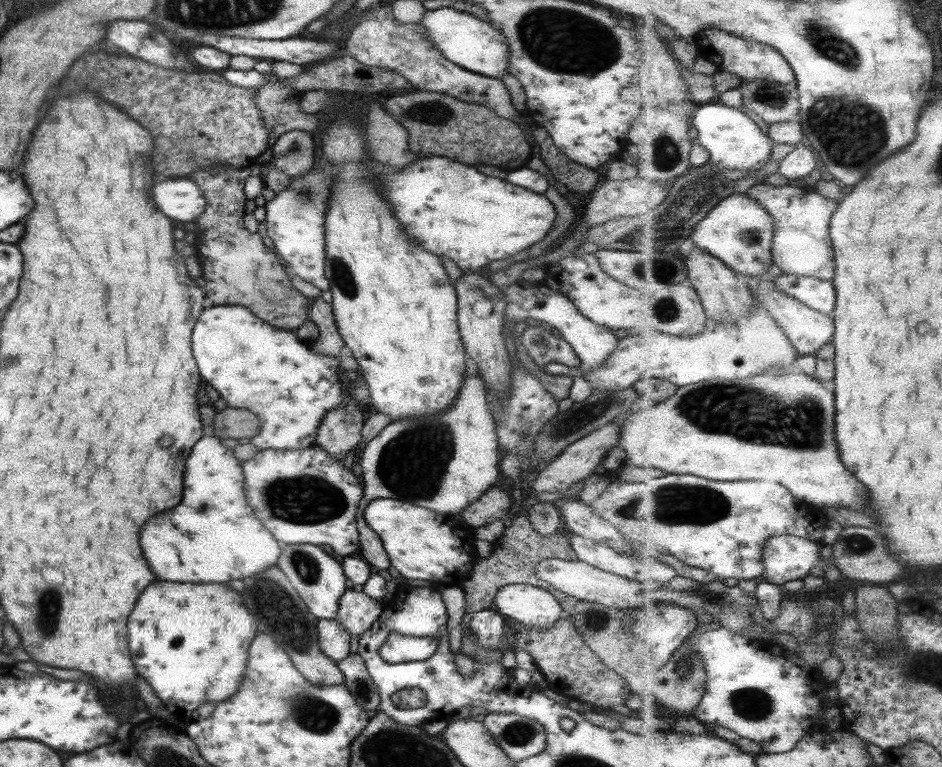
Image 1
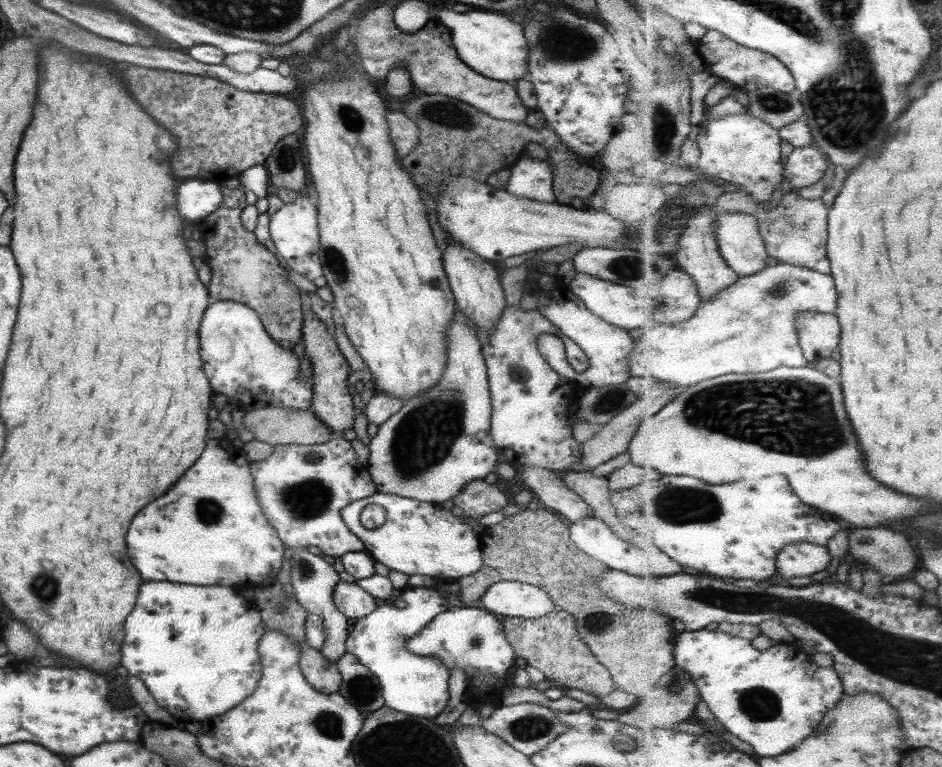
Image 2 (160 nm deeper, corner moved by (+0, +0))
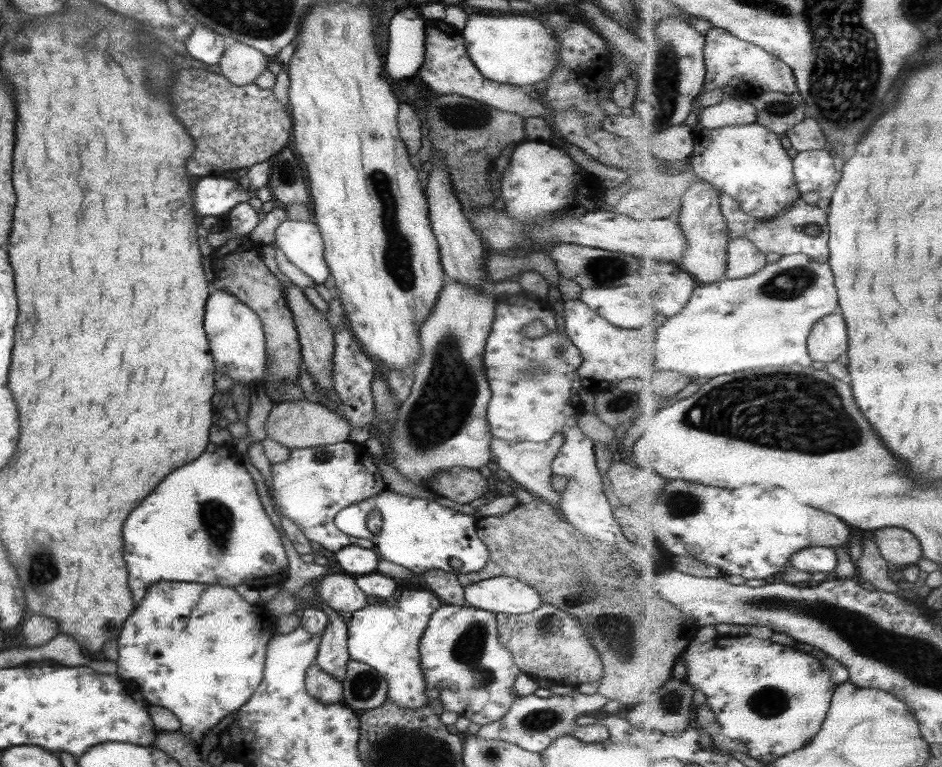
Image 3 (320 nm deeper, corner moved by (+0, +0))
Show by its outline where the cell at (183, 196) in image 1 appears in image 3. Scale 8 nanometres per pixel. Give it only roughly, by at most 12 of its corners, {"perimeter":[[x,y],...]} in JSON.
{"perimeter":[[201,177],[193,188],[199,216],[226,216],[249,198],[243,180]]}

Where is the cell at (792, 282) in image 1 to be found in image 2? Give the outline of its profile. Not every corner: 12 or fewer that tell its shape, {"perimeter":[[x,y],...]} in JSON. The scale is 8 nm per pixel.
{"perimeter":[[777,262],[688,321],[636,331],[629,374],[693,386],[807,366],[831,274]]}

